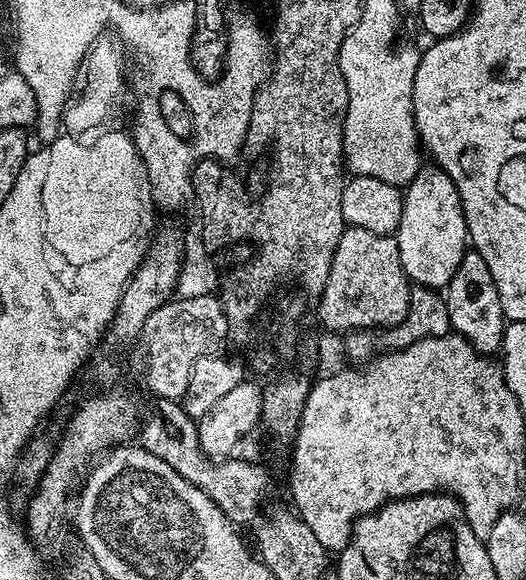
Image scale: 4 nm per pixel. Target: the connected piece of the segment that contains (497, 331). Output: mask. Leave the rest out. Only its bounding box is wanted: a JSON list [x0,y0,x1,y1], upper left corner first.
[445,253,505,355]

